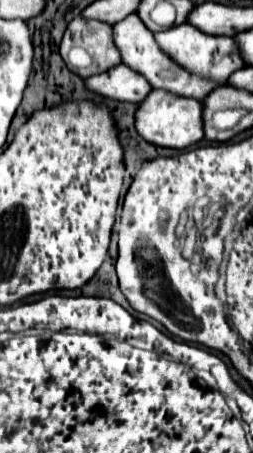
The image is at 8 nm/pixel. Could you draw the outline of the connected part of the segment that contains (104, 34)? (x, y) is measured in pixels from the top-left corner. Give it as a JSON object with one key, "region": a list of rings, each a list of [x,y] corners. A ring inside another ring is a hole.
{"region":[[[75,17],[67,25],[67,31],[61,41],[61,57],[65,59],[67,67],[83,79],[89,75],[107,71],[121,63],[119,51],[115,49],[113,39],[111,39],[111,25],[101,23],[101,21],[85,21],[81,17]],[[71,47],[83,47],[93,57],[93,63],[85,69],[71,67],[67,59],[67,53]]]}

